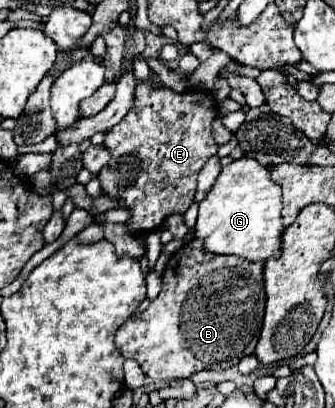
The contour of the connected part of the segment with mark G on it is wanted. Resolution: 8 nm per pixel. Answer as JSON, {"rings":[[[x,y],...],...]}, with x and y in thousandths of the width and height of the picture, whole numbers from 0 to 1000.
{"rings":[[[716,387],[669,407],[645,436],[645,451],[597,500],[585,583],[609,588],[609,603],[633,623],[699,623],[734,637],[830,632],[842,613],[842,466],[806,441],[806,417],[770,402],[758,387]]]}

